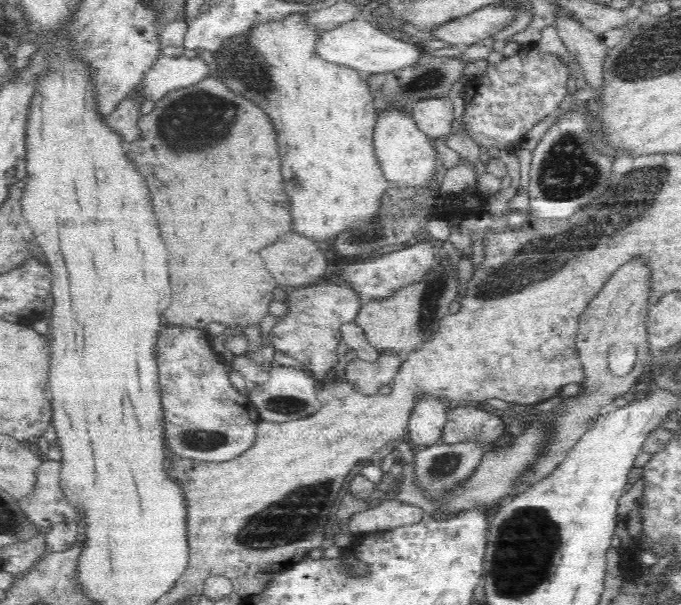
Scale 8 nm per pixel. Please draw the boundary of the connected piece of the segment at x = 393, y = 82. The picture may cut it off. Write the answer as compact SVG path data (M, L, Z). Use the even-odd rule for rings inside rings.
M488 37L481 42L465 46L465 51L459 57L439 57L430 53L424 53L419 58L419 61L411 67L366 77L369 91L373 96L376 116L390 107L409 109L414 103L424 99L447 97L450 88L464 75L466 64L470 64L474 60L486 59L489 52L493 49L494 42L492 37Z

